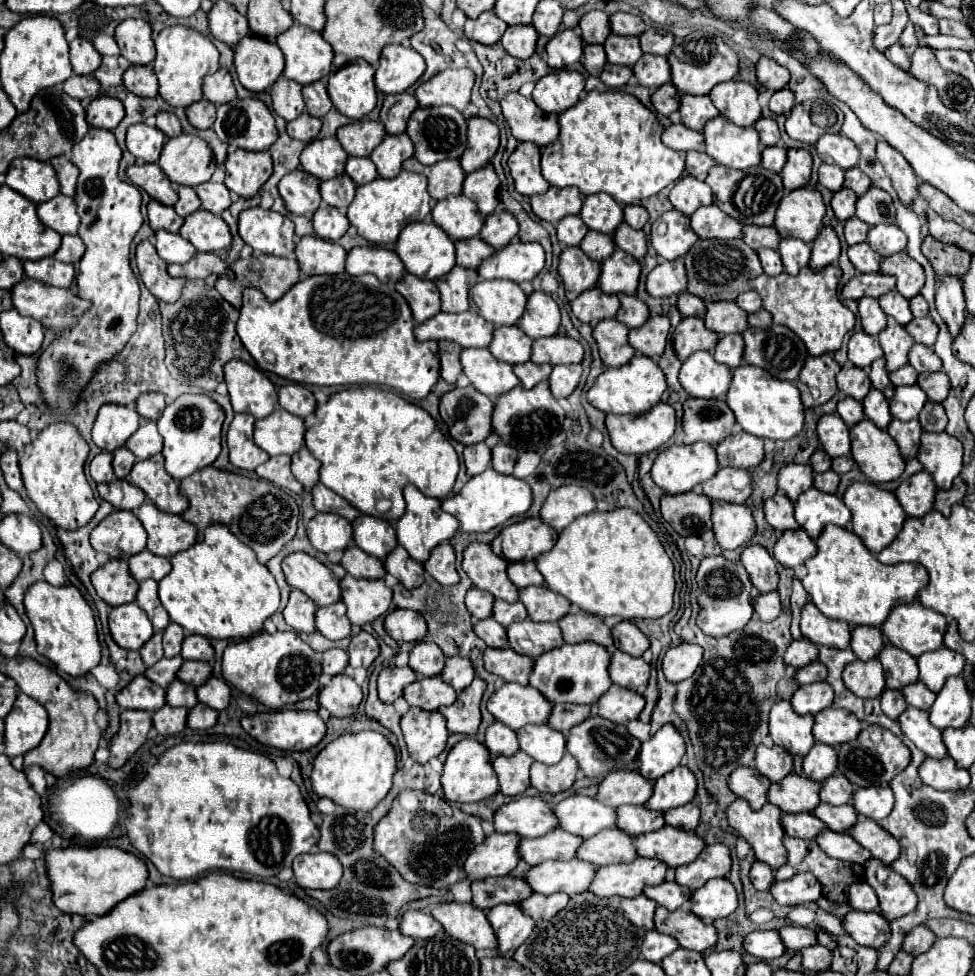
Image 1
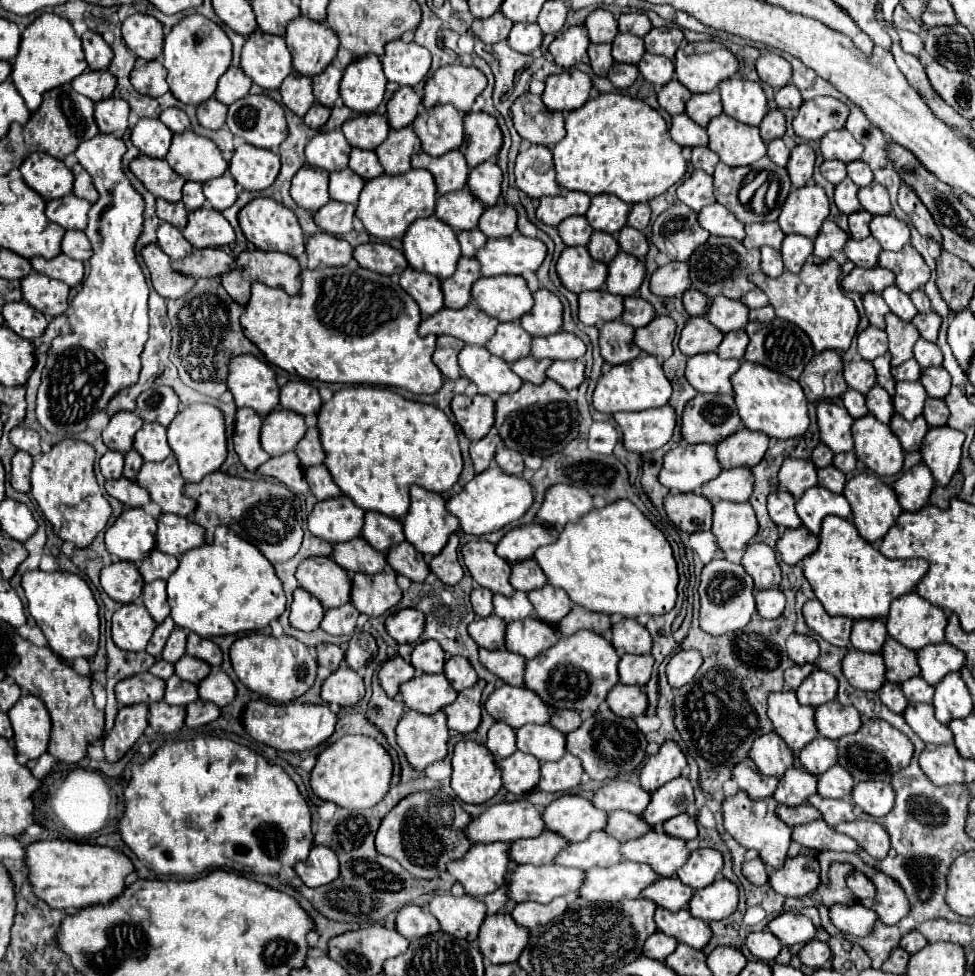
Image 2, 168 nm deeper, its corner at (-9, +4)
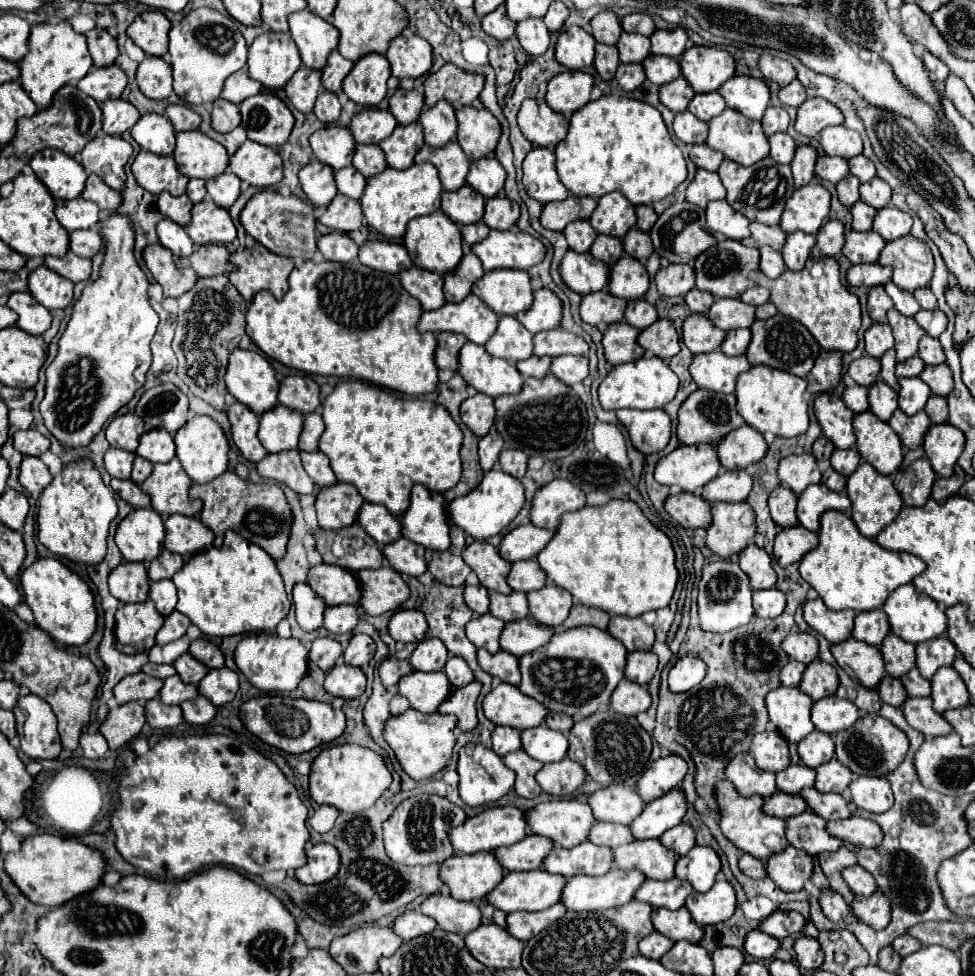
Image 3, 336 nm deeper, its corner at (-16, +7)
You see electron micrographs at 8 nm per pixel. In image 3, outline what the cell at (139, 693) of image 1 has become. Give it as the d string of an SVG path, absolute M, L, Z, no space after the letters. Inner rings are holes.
M134 673L134 675L128 675L124 677L116 687L114 687L114 697L116 701L122 705L122 703L128 703L128 701L138 701L138 703L146 703L154 697L160 695L160 689L162 689L162 679L156 679L152 675L146 675L146 673Z

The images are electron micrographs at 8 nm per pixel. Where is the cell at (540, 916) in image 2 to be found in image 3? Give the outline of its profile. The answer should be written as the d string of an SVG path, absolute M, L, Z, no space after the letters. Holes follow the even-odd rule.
M556 903L544 911L516 911L506 917L506 929L516 939L522 939L526 943L532 935L538 935L544 927L560 919L564 913L566 913L564 903Z

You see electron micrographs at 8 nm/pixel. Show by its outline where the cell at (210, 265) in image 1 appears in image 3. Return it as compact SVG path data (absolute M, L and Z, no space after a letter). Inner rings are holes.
M202 245L190 257L176 261L176 267L192 267L198 277L214 277L220 273L230 273L230 251L224 245Z

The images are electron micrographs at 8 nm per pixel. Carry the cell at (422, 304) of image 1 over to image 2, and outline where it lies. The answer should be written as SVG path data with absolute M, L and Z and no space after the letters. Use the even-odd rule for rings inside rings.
M405 268L399 278L399 284L419 304L423 316L433 316L443 308L439 278L425 272L417 272L413 268Z

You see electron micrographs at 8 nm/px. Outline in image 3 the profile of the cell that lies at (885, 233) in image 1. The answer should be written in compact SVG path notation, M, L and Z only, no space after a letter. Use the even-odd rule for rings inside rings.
M884 207L874 217L874 231L882 235L886 241L900 239L908 235L910 229L912 229L910 213L904 213L896 207Z

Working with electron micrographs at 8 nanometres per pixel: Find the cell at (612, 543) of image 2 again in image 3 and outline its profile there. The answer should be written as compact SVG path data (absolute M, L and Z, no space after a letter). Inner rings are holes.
M612 499L608 505L584 507L576 513L564 515L554 539L538 553L538 563L556 585L572 593L572 597L582 605L598 607L602 611L608 611L610 615L640 617L646 611L662 609L670 603L678 583L672 541L644 517L642 509L634 501L628 499Z

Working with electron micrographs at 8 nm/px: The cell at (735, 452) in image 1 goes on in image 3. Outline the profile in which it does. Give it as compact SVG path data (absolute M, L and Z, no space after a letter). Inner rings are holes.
M744 425L732 431L728 437L724 437L718 443L716 451L724 469L746 469L748 465L754 465L764 459L768 445L762 433Z

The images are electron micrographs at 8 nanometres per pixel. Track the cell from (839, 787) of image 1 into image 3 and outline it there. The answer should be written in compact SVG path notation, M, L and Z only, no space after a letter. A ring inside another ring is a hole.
M832 759L824 765L820 765L816 769L816 789L822 793L834 791L834 793L844 793L848 789L848 785L852 783L854 773L848 771L848 767L844 767L838 759Z

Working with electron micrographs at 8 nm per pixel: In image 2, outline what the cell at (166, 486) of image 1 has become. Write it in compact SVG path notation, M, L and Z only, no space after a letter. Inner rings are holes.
M173 454L163 462L145 462L137 484L149 492L151 500L161 506L161 512L191 516L195 510L195 502L183 494L185 480Z

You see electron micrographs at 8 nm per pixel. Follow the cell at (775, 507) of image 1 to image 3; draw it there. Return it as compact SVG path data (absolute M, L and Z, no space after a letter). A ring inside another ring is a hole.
M776 487L770 493L768 505L770 505L770 515L780 527L794 527L798 525L798 515L796 515L796 503L798 497L788 489L788 487Z

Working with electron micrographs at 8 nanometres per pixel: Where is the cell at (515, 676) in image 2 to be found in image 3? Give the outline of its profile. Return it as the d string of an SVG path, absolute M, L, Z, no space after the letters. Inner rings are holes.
M478 649L478 663L486 673L500 677L504 683L520 685L520 661L512 653L498 651L492 655L484 649Z

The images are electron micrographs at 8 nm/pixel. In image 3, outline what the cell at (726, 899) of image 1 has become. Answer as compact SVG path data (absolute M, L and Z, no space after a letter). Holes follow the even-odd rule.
M716 881L706 893L692 893L686 907L698 925L716 925L728 921L736 909L736 893L728 881Z

